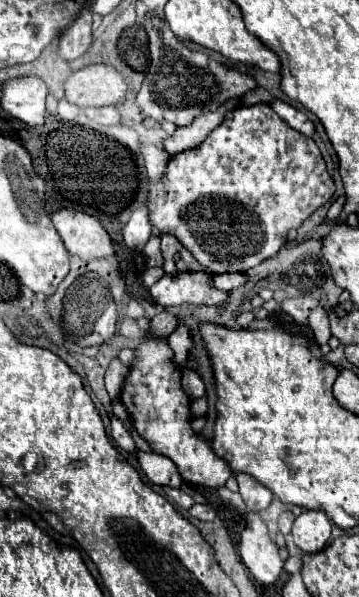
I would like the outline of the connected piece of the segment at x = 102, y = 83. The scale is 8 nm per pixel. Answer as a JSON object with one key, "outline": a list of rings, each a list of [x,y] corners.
{"outline":[[[104,63],[88,65],[66,79],[66,99],[78,107],[116,106],[126,95],[122,75]]]}

